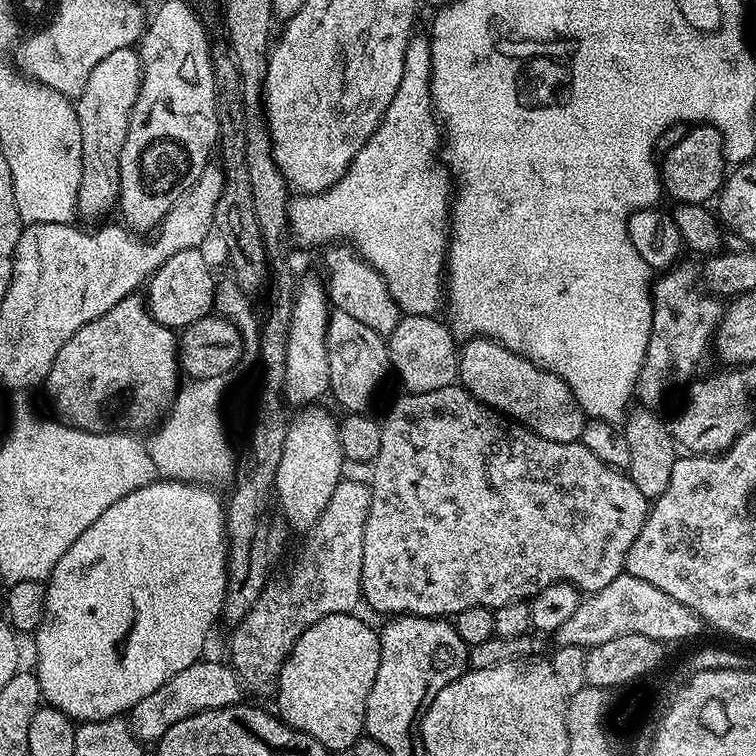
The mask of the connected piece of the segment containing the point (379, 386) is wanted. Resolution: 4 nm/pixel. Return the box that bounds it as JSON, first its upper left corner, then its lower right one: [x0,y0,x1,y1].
[326,311,390,413]

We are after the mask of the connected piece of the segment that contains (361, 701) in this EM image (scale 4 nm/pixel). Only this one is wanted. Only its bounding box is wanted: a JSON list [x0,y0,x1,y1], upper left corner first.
[274,612,380,754]

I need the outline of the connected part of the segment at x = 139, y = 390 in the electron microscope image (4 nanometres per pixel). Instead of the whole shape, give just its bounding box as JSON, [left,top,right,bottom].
[46,294,182,432]

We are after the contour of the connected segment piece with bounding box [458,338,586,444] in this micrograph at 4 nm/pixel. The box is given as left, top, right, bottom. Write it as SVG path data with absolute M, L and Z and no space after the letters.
M468 338L459 349L458 380L477 400L503 412L550 442L575 444L584 435L586 415L562 378L506 350L496 340Z

